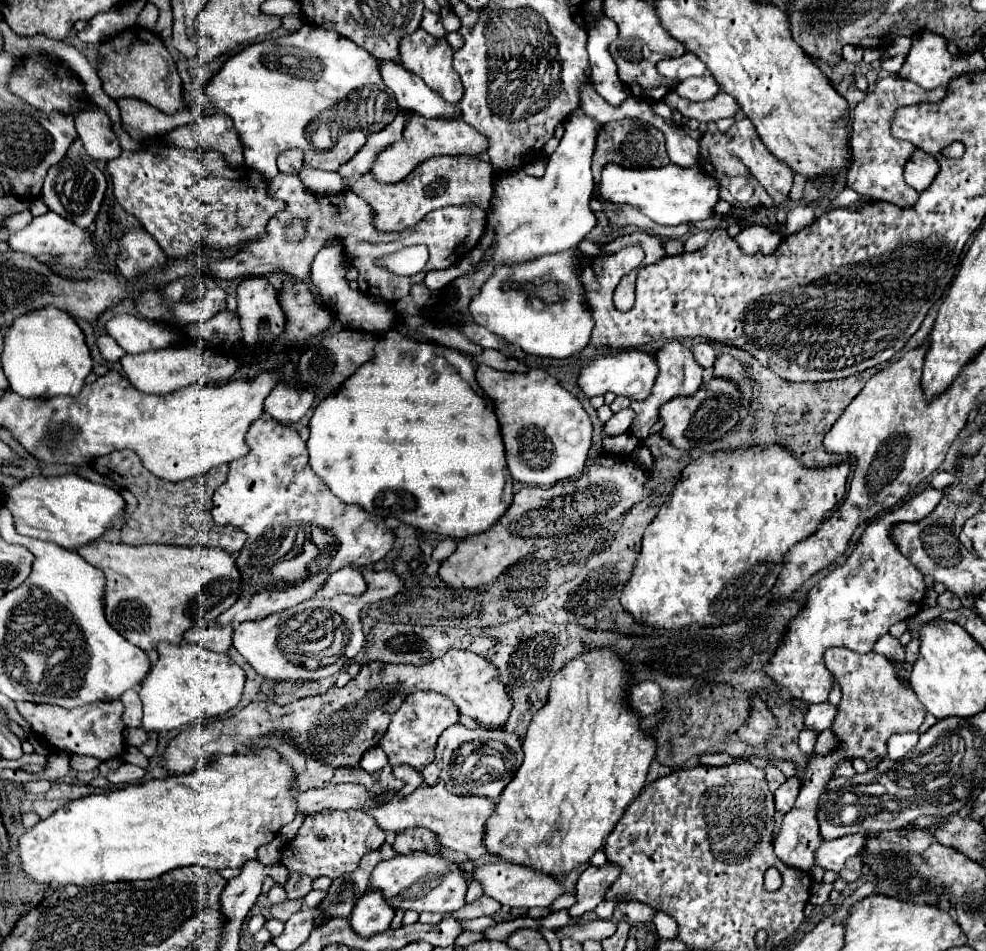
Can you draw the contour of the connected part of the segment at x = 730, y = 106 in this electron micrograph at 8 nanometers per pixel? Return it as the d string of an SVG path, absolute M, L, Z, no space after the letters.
M667 93L663 99L671 109L679 109L685 117L709 123L709 121L719 121L723 117L735 117L739 111L739 103L733 101L733 97L729 93L719 93L717 97L709 99L709 101L701 101L701 103L691 103L685 101L681 97L677 97L675 93Z

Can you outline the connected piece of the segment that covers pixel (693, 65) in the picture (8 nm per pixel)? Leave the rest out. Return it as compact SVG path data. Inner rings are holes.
M687 51L685 55L677 57L677 59L665 59L665 61L659 61L657 65L659 73L665 75L665 77L675 77L679 81L683 79L689 79L689 77L701 77L707 73L707 67L705 63L691 51Z

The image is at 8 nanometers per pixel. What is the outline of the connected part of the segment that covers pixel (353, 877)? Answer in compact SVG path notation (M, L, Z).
M381 851L367 853L361 859L357 871L341 875L331 883L331 887L327 891L327 897L317 905L317 909L323 913L323 917L321 917L321 921L315 923L315 927L323 925L331 919L345 919L345 917L351 915L355 903L367 893L369 873L375 869L375 865L379 861L383 861Z

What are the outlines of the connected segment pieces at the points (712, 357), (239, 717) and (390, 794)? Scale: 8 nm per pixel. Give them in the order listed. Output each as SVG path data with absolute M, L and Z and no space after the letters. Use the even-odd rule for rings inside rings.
M699 343L693 347L693 355L697 359L697 363L703 367L703 369L711 369L717 361L717 353L715 349L709 345L709 343Z
M449 651L447 655L443 655L441 659L435 659L427 665L415 667L415 665L393 665L393 663L383 663L383 661L369 661L361 667L361 671L357 673L355 679L351 679L345 687L333 687L329 689L325 695L319 697L319 705L315 707L315 697L305 697L305 699L297 699L289 705L277 705L277 703L251 703L245 709L241 709L237 715L221 721L221 723L209 723L209 725L195 725L191 729L181 731L167 747L167 753L163 755L163 767L167 767L171 773L189 773L193 769L199 769L201 765L213 761L217 755L243 755L247 751L247 747L253 745L255 739L263 737L263 735L281 735L285 739L289 739L293 743L295 749L299 749L303 755L317 759L323 765L329 767L357 767L361 761L361 755L379 745L381 737L387 731L387 725L391 721L391 713L395 713L401 703L405 701L407 695L415 693L415 691L435 691L441 693L445 697L451 697L453 703L457 705L461 715L467 715L471 719L477 721L477 725L483 727L493 727L499 729L505 725L505 721L509 719L509 711L511 711L511 701L509 695L505 691L505 687L499 683L497 677L497 669L493 669L493 665L489 665L489 661L485 661L483 657L471 653L471 651ZM301 733L309 733L309 741L301 739Z
M439 781L437 785L423 785L417 787L411 795L401 797L397 791L385 791L377 797L375 807L365 807L363 813L371 815L383 831L405 831L423 827L433 831L439 837L439 845L449 847L453 851L465 853L469 859L479 859L487 853L483 847L483 833L485 833L485 819L491 817L495 803L485 797L457 797L445 789L445 783Z

